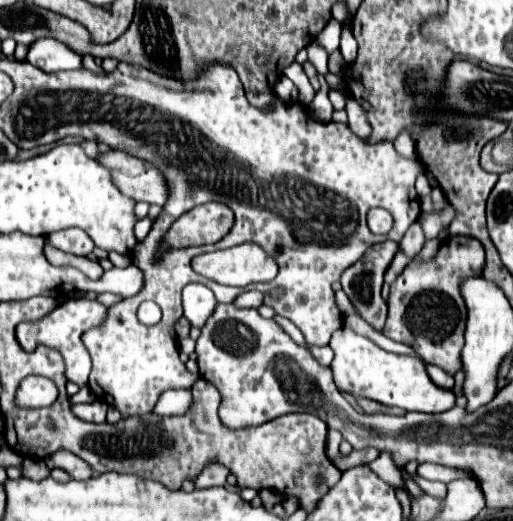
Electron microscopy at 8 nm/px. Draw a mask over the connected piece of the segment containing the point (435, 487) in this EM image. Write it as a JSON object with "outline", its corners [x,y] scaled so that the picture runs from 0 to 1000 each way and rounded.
{"outline":[[[807,906],[803,917],[807,917],[807,925],[811,925],[830,948],[850,948],[854,956],[865,956],[865,952],[869,952],[869,929],[862,929],[862,925],[838,925],[838,921],[823,917],[815,906]]]}

